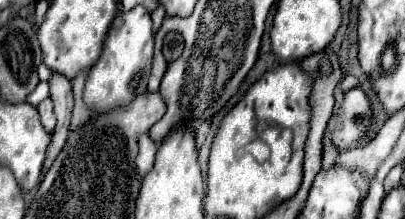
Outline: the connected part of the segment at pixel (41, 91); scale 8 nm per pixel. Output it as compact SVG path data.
M40 82L38 86L36 86L36 90L28 96L28 104L32 104L32 106L38 106L42 100L46 100L48 98L48 84L46 82Z

